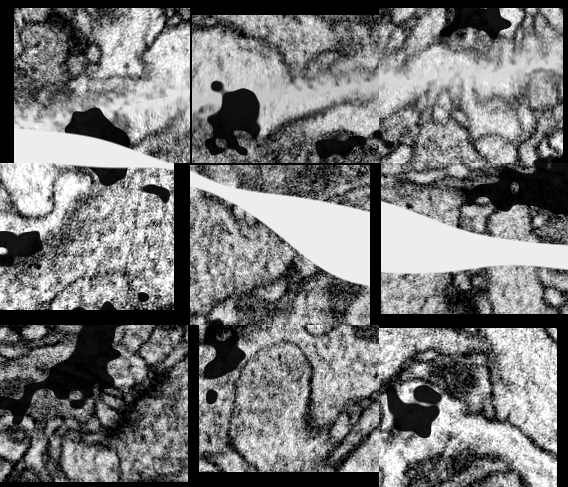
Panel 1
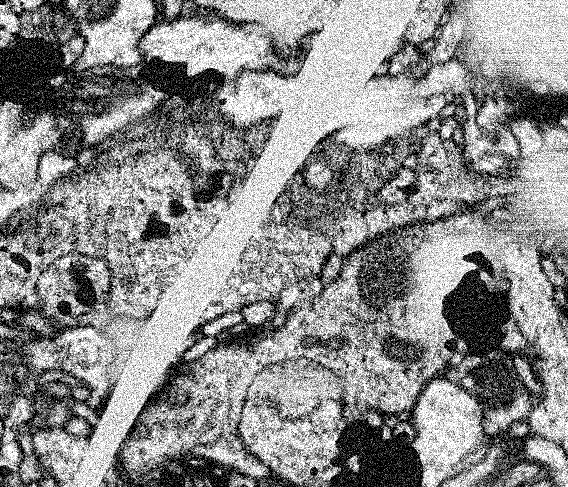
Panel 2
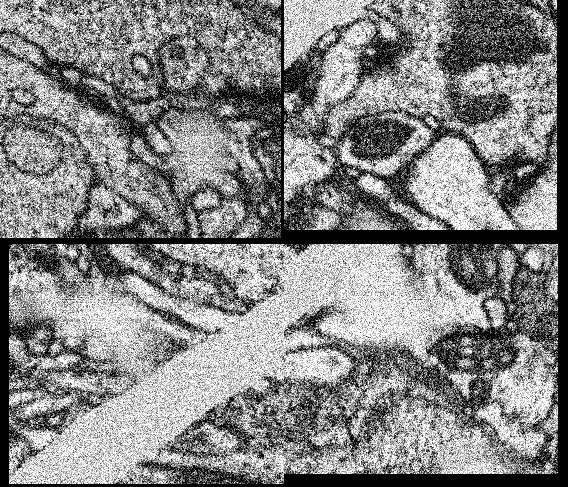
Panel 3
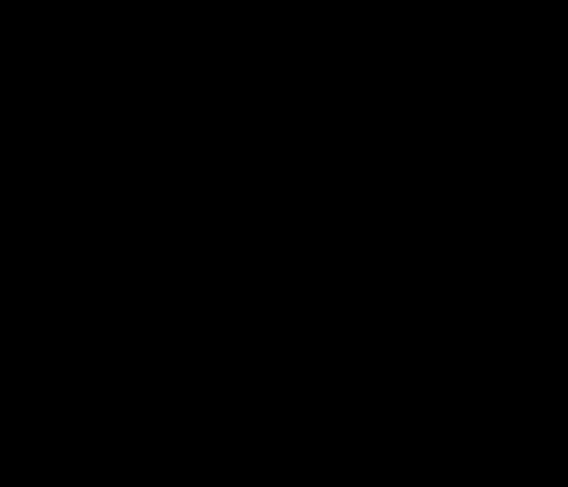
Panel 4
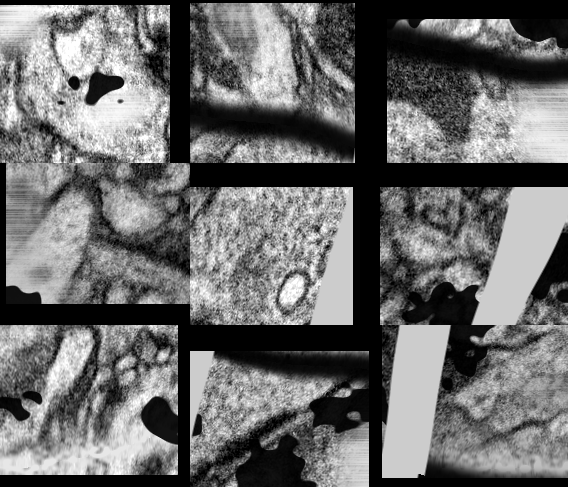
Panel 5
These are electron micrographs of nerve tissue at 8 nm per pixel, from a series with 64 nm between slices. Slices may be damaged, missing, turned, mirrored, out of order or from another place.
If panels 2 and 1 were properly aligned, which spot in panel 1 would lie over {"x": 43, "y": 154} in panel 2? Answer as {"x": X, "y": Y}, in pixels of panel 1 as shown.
{"x": 55, "y": 174}

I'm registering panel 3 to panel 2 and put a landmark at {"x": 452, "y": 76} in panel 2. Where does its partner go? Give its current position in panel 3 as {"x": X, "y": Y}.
{"x": 112, "y": 283}

